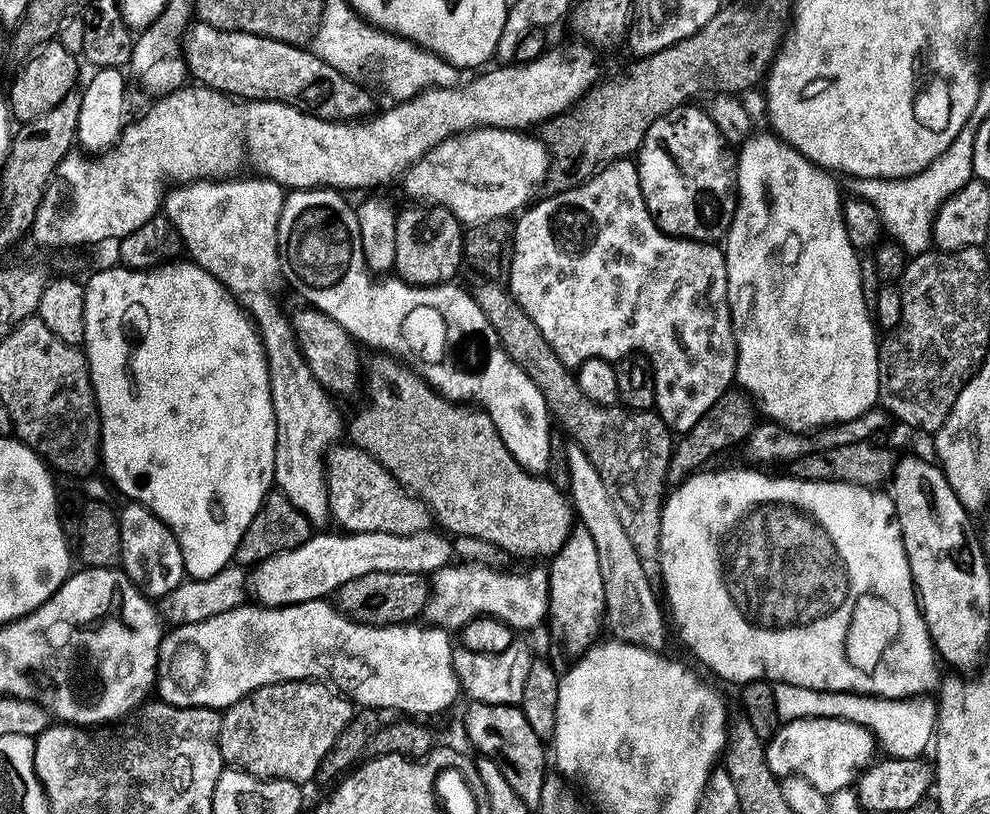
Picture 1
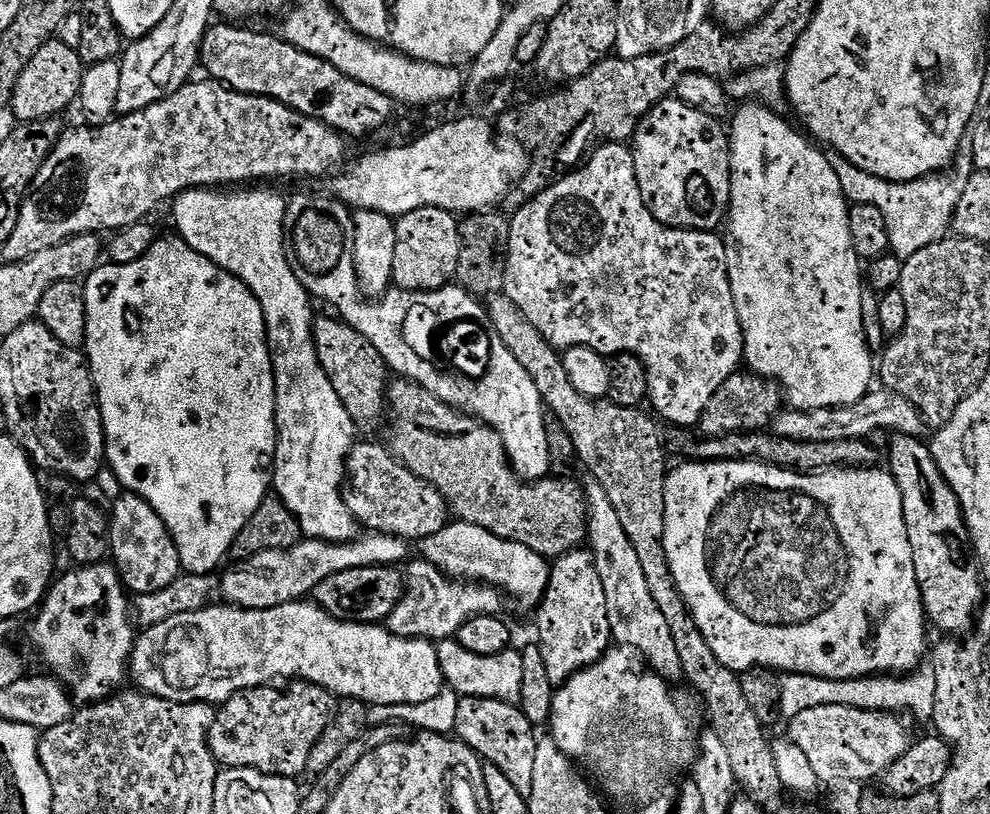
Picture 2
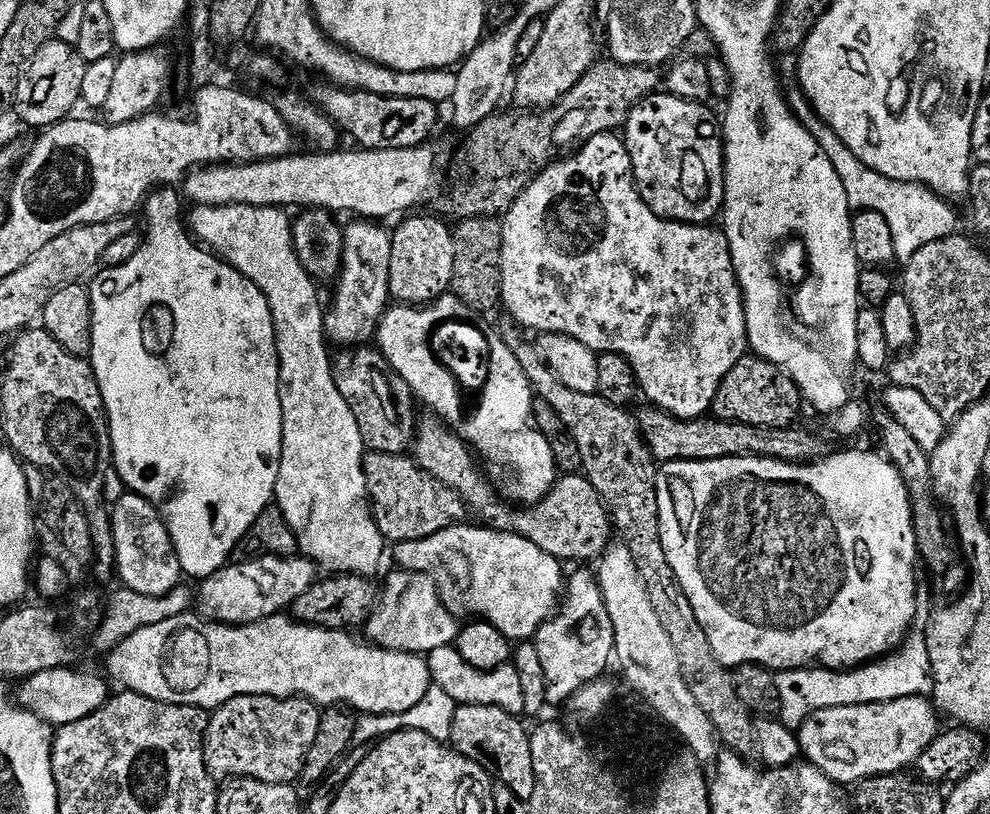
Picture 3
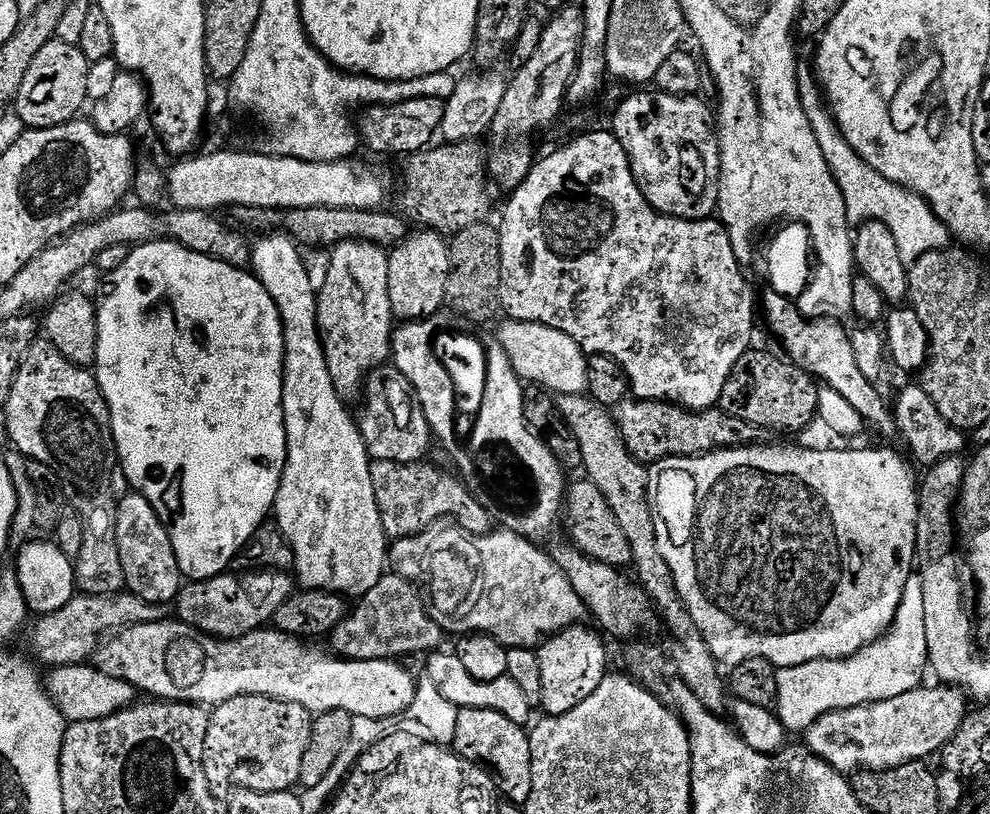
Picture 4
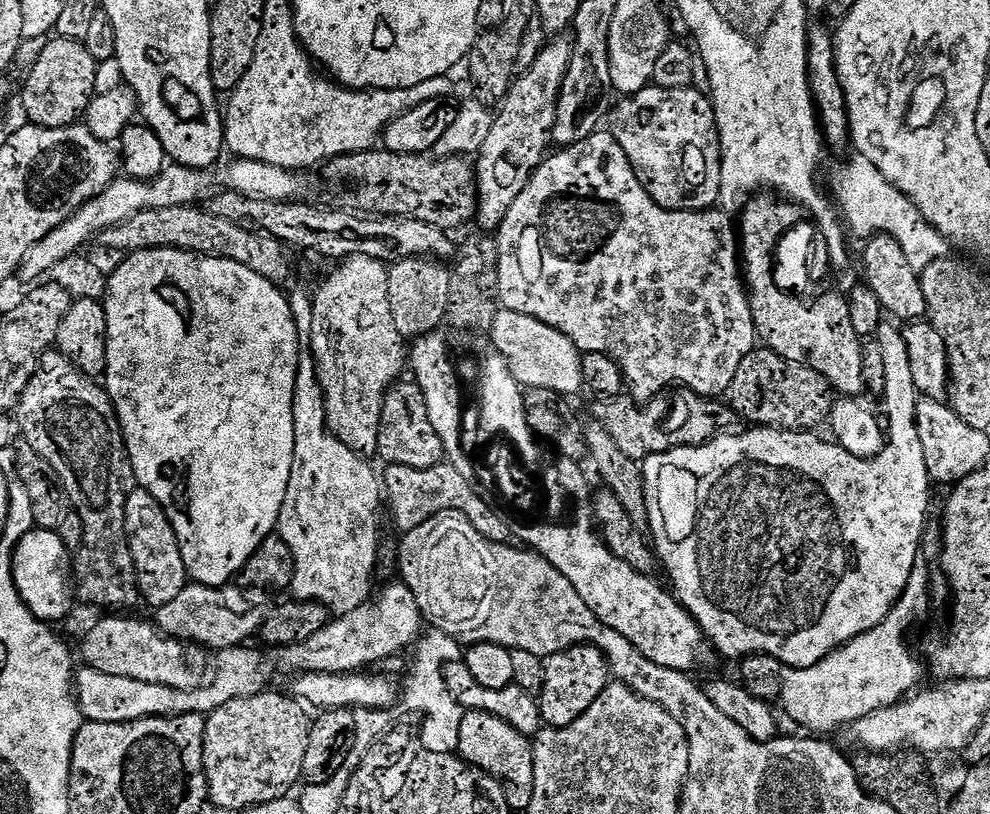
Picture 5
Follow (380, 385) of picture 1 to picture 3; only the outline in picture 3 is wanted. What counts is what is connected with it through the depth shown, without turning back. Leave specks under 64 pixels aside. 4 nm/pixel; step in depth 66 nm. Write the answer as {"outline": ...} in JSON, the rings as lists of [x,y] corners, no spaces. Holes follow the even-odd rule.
{"outline":[[[428,414],[416,425],[414,441],[414,459],[423,472],[429,472],[438,482],[442,482],[450,490],[454,490],[463,498],[465,504],[473,513],[481,516],[487,527],[498,532],[513,532],[515,536],[526,538],[538,546],[538,550],[546,550],[555,560],[567,562],[576,560],[580,552],[588,552],[592,548],[592,539],[596,536],[597,553],[607,552],[610,537],[614,528],[610,523],[606,505],[594,486],[583,474],[574,476],[561,475],[556,485],[548,491],[541,504],[520,506],[516,512],[508,512],[509,505],[505,503],[499,492],[490,483],[482,468],[476,465],[477,457],[473,449],[439,415]]]}

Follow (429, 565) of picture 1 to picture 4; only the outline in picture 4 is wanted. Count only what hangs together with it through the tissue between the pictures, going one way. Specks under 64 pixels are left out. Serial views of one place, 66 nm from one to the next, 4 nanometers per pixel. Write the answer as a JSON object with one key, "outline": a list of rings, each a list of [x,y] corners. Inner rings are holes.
{"outline":[[[252,570],[240,575],[244,577],[232,575],[185,583],[174,601],[175,615],[206,634],[222,640],[235,640],[247,632],[265,627],[278,606],[282,606],[282,602],[286,602],[286,598],[290,598],[294,591],[294,580],[288,572]]]}

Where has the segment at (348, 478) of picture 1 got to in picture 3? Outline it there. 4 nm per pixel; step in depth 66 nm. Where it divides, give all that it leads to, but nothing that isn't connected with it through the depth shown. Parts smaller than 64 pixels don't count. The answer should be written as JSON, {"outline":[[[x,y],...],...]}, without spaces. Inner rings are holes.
{"outline":[[[368,452],[364,457],[364,473],[372,516],[385,541],[393,545],[430,538],[469,519],[470,509],[463,498],[438,482],[438,478],[434,478],[429,472],[423,472],[415,459],[407,455]]]}

